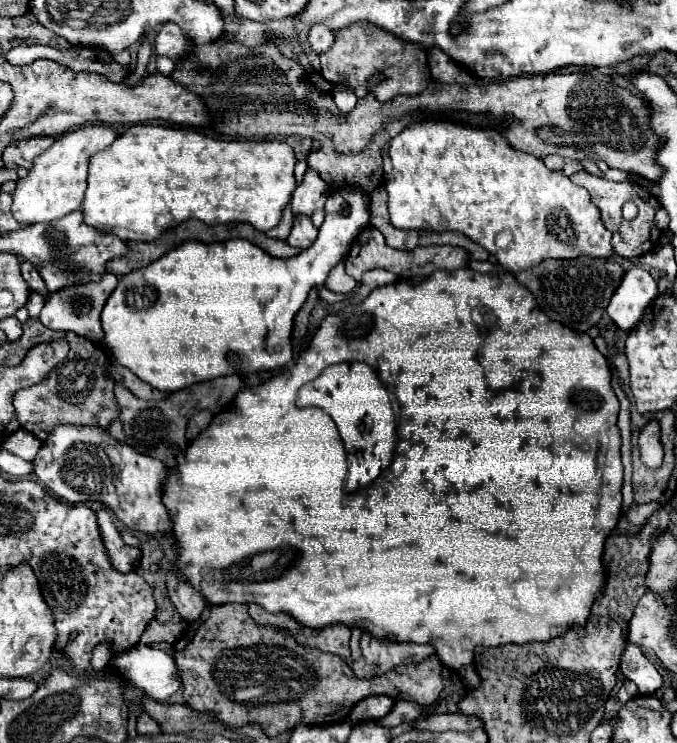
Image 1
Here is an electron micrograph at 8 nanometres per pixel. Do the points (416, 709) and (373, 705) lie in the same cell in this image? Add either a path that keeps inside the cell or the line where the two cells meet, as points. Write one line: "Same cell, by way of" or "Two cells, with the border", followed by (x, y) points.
Two cells, with the border (375, 721), (388, 714), (394, 707), (394, 704), (396, 704), (396, 701)

